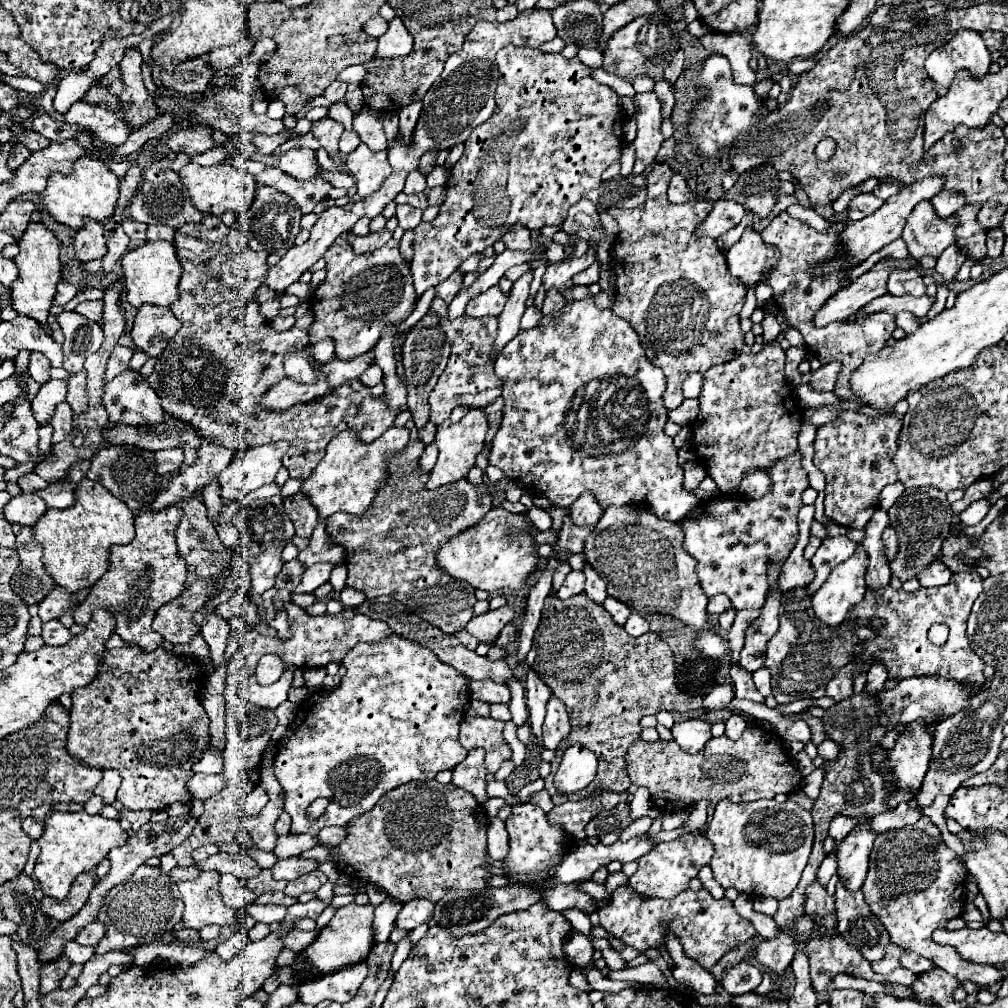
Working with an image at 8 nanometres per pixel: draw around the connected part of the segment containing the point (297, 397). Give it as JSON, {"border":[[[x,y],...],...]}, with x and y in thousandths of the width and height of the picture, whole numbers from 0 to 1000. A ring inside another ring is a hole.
{"border":[[[317,373],[317,381],[290,381],[290,377],[278,377],[272,385],[268,385],[264,391],[260,391],[258,403],[266,407],[286,407],[294,401],[312,397],[315,393],[325,391],[327,385],[321,381],[321,375]]]}

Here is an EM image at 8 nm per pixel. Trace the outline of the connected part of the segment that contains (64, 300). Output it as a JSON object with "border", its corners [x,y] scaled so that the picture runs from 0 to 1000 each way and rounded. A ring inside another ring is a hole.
{"border":[[[60,278],[60,280],[58,280],[58,286],[56,286],[56,296],[54,296],[54,300],[60,302],[60,304],[63,304],[63,302],[67,302],[75,292],[77,292],[77,286],[75,286],[75,284],[71,284],[69,280]]]}

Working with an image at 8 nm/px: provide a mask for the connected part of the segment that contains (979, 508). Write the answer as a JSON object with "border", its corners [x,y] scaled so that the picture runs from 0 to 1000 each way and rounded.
{"border":[[[974,494],[974,496],[968,496],[964,498],[954,510],[952,510],[952,516],[958,520],[958,522],[966,522],[970,520],[982,506],[982,496],[980,494]]]}

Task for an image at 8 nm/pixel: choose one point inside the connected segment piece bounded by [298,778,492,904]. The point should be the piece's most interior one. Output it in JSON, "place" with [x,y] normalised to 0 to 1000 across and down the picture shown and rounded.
{"place":[422,831]}

